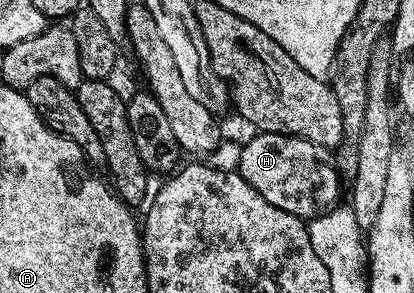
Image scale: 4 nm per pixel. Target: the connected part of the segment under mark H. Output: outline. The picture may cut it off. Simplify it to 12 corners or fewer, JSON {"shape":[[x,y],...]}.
{"shape":[[256,132],[239,174],[305,220],[318,210],[317,146]]}

